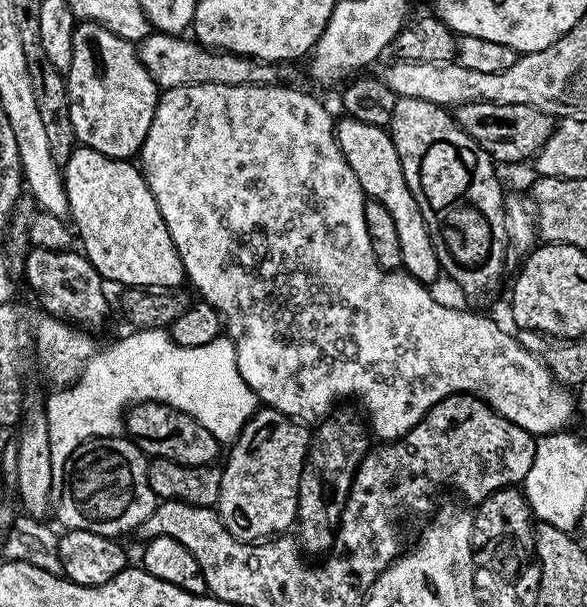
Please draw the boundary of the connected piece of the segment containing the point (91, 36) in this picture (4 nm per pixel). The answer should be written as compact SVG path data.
M77 21L74 56L66 71L66 81L70 124L74 126L77 143L88 146L94 152L102 152L102 156L107 158L128 160L139 155L140 146L146 140L146 132L150 132L150 124L154 120L158 87L150 72L146 72L137 47L102 24Z

